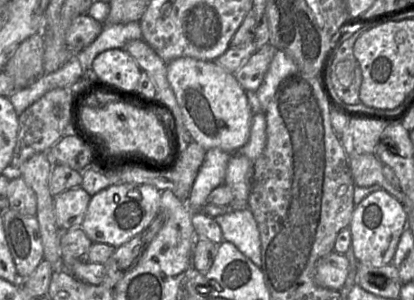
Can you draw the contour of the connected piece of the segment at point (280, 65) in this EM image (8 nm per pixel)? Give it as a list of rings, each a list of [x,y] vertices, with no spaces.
[[[277,50],[264,76],[264,79],[256,90],[262,112],[266,110],[280,83],[290,75],[299,73],[295,62],[283,51]]]

